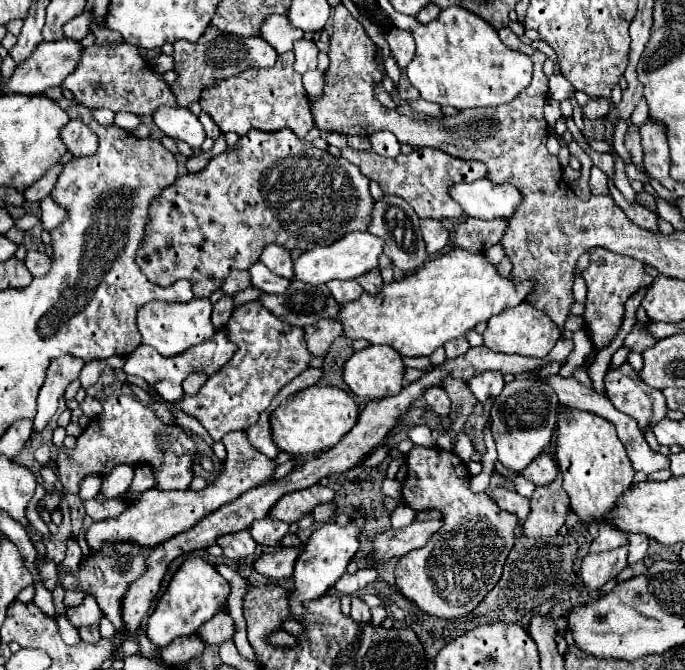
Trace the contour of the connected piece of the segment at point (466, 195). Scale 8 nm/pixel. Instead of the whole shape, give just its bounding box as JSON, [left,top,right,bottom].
[452,179,522,219]

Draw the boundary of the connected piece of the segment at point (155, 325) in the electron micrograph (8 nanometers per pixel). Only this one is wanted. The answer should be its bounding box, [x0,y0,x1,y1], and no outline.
[136,299,214,357]

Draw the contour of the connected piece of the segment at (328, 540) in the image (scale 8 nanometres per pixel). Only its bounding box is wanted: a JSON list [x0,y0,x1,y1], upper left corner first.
[288,511,366,619]

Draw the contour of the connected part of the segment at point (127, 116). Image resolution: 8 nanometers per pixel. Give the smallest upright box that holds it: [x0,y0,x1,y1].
[114,113,140,131]

